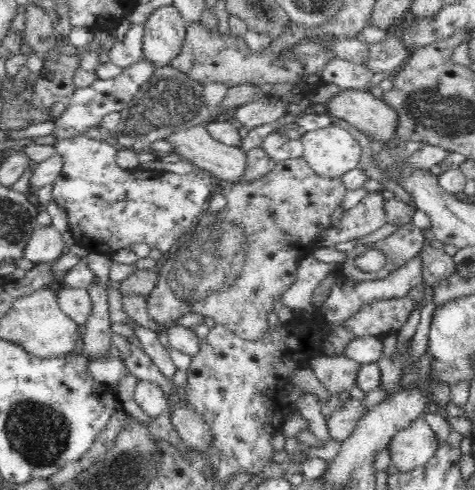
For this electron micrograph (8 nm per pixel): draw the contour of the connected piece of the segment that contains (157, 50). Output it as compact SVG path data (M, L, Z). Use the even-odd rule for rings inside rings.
M173 4L158 6L145 22L144 59L158 67L170 64L181 51L186 31L187 23Z

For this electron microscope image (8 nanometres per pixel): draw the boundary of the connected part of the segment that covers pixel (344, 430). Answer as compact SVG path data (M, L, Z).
M350 399L342 408L340 406L341 404L338 405L335 413L327 420L327 426L331 439L338 443L344 443L354 434L357 422L362 417L362 401Z

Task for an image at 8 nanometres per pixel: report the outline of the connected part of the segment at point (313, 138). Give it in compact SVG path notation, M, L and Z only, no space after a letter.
M338 126L303 133L304 156L310 169L322 178L340 180L358 168L362 146L350 132Z

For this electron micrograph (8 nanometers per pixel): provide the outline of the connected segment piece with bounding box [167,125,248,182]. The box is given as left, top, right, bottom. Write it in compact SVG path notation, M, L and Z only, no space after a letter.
M205 125L182 129L167 138L176 147L175 152L195 167L210 172L221 182L240 182L248 170L248 152L242 147L227 146L218 142Z

